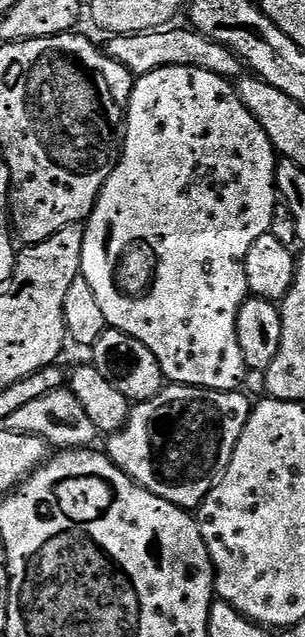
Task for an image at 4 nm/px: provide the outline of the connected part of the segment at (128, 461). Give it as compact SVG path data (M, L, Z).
M168 384L153 399L140 401L131 410L126 423L118 433L106 438L105 452L125 475L145 487L153 495L188 511L198 510L199 504L209 495L224 469L233 459L237 439L245 431L253 401L247 393L222 393L212 389L198 389L192 385Z

